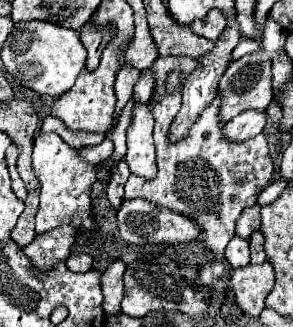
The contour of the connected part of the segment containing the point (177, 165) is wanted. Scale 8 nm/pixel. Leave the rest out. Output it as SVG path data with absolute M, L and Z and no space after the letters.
M171 75L171 95L157 99L153 107L155 117L155 147L157 147L157 175L151 181L145 181L139 175L131 175L125 183L125 199L147 199L151 203L169 207L191 217L201 227L201 239L213 253L223 253L231 237L235 235L235 221L241 211L257 203L257 195L271 181L271 157L265 135L251 137L247 141L229 141L223 135L223 121L219 119L221 95L199 115L191 125L191 131L171 143L167 141L169 125L173 123L181 107L181 89L175 91L181 83L181 75Z

